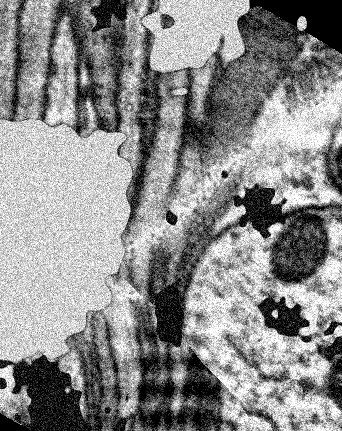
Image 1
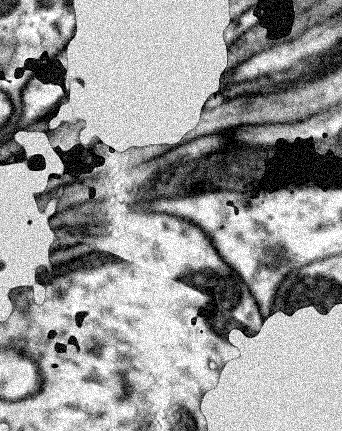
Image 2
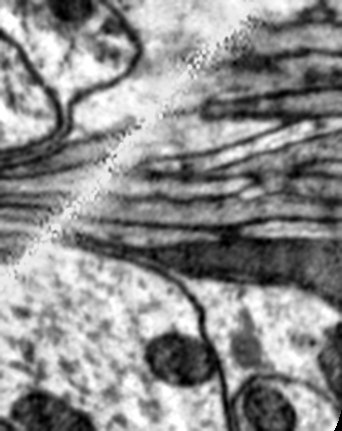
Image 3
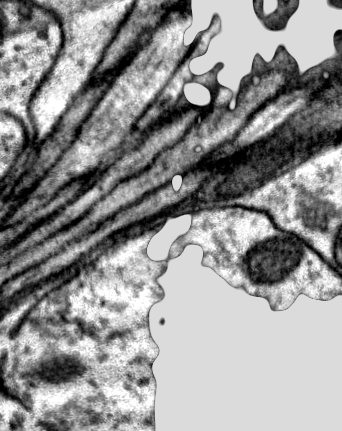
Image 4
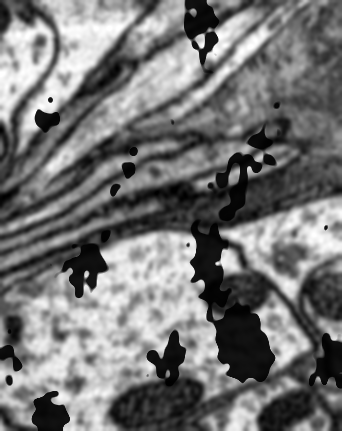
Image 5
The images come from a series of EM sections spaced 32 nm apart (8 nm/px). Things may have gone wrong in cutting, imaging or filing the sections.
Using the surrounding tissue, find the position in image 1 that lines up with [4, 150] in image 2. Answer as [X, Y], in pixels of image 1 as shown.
[105, 364]

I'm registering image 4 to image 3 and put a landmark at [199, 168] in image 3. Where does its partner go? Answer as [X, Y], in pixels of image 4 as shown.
[171, 99]

